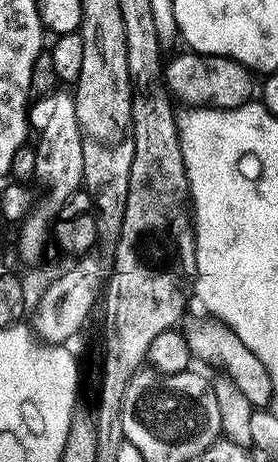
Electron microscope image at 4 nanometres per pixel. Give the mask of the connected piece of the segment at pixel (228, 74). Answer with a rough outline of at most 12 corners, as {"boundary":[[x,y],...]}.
{"boundary":[[185,51],[164,67],[190,107],[251,104],[255,74],[227,57]]}

